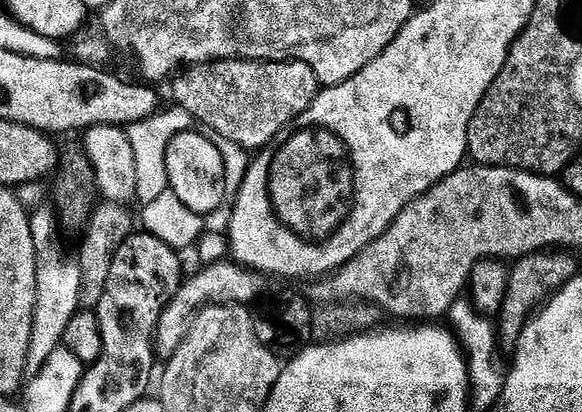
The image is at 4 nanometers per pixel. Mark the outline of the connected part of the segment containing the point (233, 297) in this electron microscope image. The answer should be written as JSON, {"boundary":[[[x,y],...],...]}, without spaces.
{"boundary":[[[223,260],[200,268],[196,275],[189,277],[181,285],[178,293],[166,304],[162,316],[158,320],[154,350],[161,359],[167,360],[182,348],[186,336],[194,328],[194,320],[207,306],[231,306],[233,304],[252,304],[252,301],[264,290],[265,275],[249,270],[247,266],[237,264],[232,260]]]}

